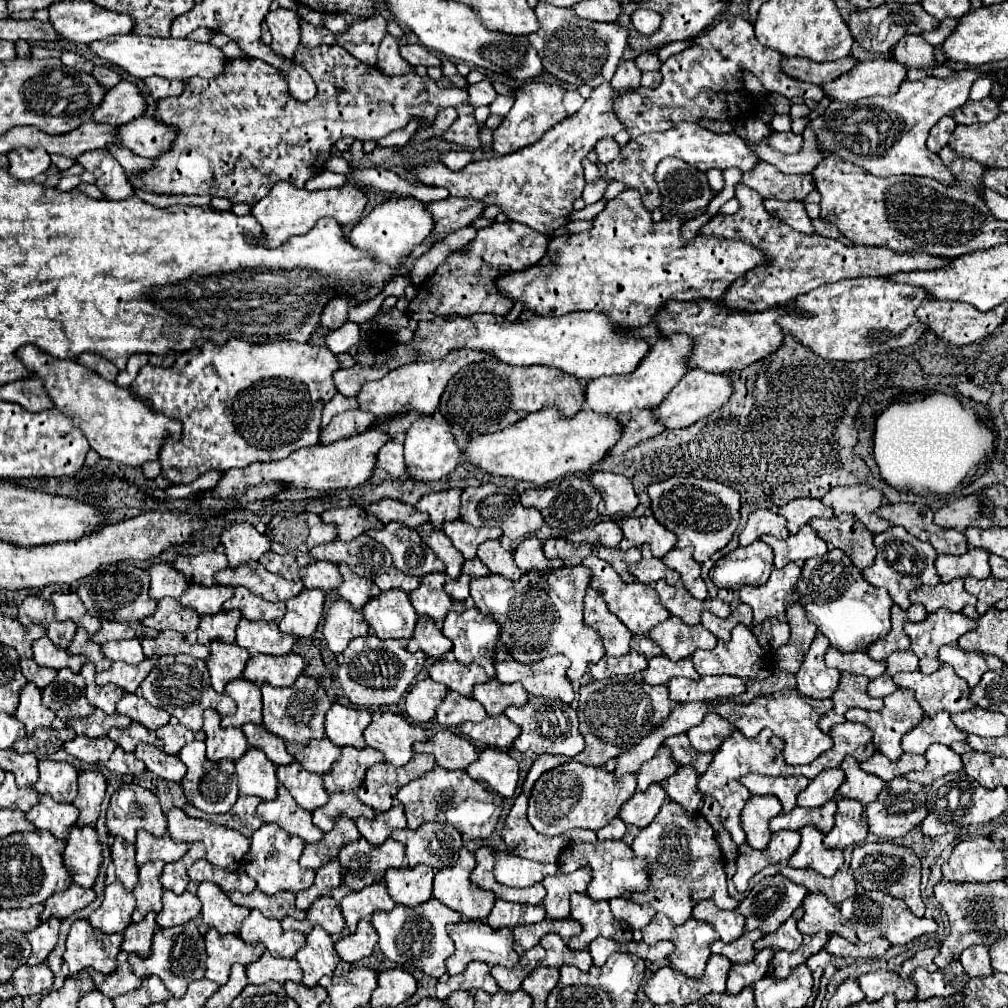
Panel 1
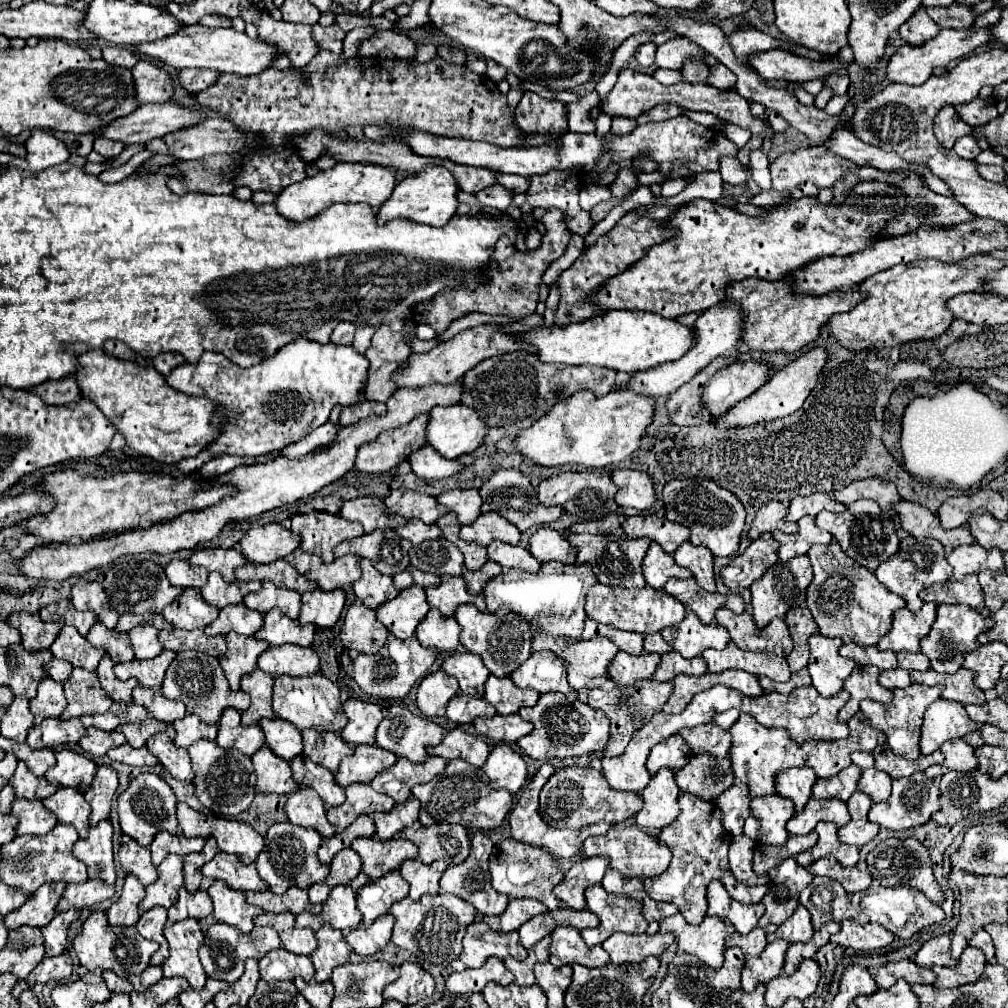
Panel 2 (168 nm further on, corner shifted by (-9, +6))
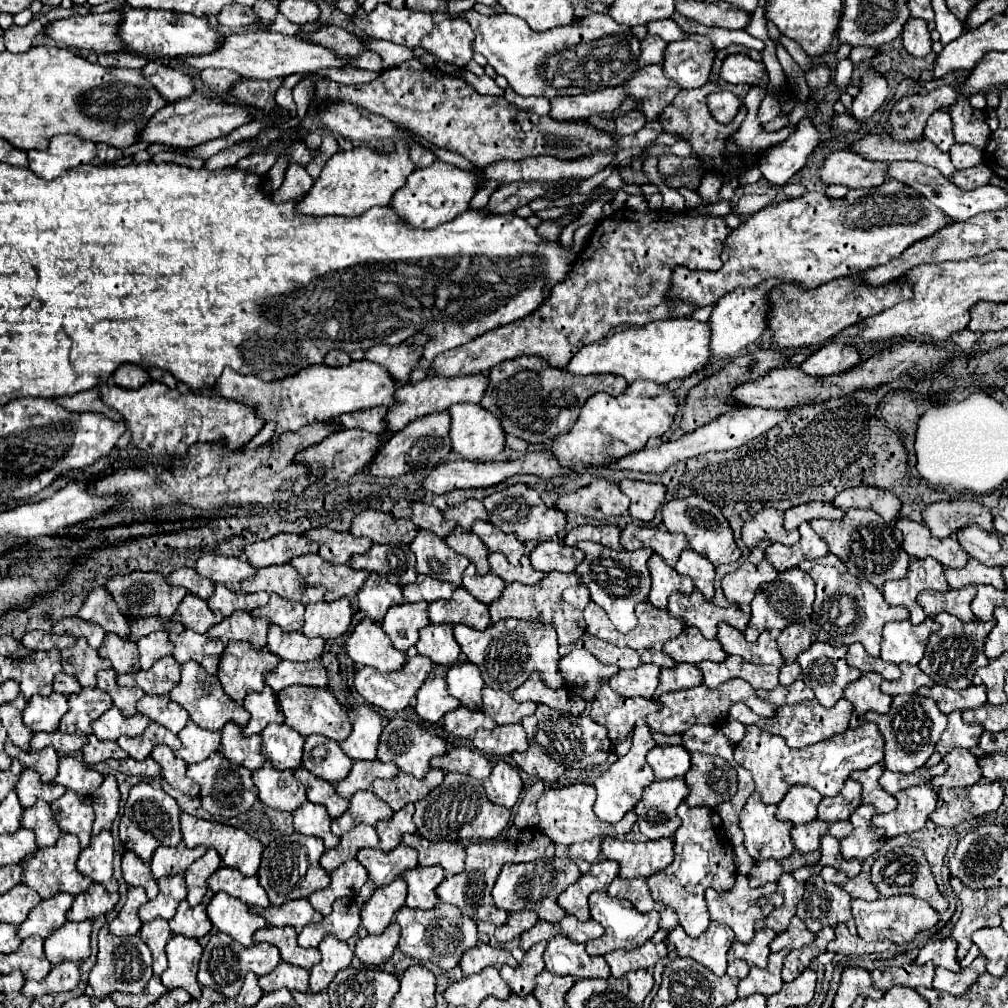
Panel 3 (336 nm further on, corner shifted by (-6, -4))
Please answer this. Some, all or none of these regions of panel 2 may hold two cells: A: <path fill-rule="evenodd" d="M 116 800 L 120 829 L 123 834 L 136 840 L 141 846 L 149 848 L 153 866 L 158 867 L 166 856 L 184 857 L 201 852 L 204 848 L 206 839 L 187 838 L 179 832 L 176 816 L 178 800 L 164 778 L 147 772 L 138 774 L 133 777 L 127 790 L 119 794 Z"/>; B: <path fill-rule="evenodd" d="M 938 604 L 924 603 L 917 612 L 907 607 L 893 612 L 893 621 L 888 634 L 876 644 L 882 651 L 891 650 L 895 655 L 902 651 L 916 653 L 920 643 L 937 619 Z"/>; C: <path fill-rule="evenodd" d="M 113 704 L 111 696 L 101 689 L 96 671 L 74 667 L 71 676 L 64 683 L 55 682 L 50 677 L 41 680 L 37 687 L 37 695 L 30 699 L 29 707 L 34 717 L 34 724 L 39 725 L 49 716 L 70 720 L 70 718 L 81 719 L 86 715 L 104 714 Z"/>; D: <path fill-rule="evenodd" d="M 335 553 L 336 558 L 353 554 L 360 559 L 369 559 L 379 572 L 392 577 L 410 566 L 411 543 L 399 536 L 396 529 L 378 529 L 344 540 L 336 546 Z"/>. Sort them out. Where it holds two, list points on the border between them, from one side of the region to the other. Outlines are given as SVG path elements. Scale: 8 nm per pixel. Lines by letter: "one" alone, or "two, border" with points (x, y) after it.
A: two, border (178, 832), (159, 831), (148, 847)
B: one
C: two, border (63, 683), (62, 688), (66, 706), (62, 710), (60, 717)
D: one

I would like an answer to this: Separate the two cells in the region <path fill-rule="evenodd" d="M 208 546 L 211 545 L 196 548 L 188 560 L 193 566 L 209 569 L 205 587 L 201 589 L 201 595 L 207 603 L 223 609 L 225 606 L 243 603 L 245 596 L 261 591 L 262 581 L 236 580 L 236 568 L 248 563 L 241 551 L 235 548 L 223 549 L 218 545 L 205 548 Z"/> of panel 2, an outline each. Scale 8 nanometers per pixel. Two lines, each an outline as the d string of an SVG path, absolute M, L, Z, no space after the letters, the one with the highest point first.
M201 545L196 548L188 560L191 565L208 568L210 573L219 572L226 581L236 580L236 568L245 566L248 563L247 558L235 548L223 549L218 545L215 545L215 548L205 548L208 546L211 545Z
M219 572L209 573L201 595L206 602L223 609L225 606L244 602L245 596L260 592L262 581L240 582L238 580L226 581Z

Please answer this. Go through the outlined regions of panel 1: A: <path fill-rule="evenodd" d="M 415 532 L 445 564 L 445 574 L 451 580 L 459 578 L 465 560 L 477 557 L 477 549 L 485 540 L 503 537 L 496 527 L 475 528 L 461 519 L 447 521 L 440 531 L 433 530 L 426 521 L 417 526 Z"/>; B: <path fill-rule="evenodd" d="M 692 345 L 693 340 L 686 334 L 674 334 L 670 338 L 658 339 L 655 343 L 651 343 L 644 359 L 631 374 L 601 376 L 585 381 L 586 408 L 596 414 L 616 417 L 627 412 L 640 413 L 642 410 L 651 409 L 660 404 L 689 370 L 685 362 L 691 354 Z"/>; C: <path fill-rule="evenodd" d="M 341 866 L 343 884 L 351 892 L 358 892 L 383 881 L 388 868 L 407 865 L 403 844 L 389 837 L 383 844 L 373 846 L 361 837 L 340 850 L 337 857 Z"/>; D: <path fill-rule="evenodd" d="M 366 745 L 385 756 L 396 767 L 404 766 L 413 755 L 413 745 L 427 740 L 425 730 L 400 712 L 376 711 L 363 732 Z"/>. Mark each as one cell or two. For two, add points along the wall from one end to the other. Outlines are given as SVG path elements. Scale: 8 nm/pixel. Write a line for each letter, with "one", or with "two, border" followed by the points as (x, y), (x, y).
A: two, border (442, 529), (452, 544), (465, 559)
B: one
C: one
D: one

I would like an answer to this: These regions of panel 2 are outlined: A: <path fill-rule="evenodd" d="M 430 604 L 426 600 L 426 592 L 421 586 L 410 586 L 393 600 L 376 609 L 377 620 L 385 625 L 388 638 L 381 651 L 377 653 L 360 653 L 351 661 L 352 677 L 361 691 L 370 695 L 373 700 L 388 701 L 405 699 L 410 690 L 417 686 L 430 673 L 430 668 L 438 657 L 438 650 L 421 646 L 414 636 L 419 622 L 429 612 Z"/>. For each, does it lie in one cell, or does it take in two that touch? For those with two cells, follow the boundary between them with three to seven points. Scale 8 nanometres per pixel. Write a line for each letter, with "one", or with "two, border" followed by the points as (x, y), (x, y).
A: two, border (388, 634), (391, 633), (401, 639), (413, 635)

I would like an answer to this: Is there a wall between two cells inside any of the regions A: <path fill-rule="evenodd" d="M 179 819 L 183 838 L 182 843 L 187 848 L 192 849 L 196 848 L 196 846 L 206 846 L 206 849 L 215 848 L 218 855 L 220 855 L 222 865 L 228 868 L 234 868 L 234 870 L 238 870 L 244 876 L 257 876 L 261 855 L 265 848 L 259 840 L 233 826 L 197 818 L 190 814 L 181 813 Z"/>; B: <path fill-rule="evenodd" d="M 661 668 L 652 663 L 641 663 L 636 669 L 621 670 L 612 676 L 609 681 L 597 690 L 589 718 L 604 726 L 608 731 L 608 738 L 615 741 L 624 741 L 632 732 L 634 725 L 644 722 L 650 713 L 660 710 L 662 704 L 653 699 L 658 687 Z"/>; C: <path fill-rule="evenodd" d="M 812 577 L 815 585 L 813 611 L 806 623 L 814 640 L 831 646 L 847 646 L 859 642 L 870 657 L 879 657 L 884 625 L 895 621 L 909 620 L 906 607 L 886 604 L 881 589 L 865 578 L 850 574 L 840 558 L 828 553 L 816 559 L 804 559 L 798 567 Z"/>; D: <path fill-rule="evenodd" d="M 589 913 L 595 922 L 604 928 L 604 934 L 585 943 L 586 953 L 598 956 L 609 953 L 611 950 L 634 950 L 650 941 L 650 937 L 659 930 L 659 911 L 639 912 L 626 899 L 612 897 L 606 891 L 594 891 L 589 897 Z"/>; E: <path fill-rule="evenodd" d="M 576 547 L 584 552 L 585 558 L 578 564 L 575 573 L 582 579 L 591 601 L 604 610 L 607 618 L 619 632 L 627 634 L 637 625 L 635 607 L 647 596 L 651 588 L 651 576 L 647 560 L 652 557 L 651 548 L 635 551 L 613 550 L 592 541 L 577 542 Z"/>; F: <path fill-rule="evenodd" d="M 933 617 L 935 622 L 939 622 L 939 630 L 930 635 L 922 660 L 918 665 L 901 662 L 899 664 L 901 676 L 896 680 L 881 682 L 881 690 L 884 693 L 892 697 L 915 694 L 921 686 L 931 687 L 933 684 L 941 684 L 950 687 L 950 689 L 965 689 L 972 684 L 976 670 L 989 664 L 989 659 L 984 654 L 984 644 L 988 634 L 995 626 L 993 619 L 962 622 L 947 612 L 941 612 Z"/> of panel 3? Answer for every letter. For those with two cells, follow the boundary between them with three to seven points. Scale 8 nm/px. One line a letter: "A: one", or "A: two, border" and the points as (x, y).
A: one
B: two, border (608, 682), (621, 695), (628, 697), (641, 696), (652, 699)
C: one
D: one
E: one
F: two, border (916, 665), (926, 674), (935, 683)

